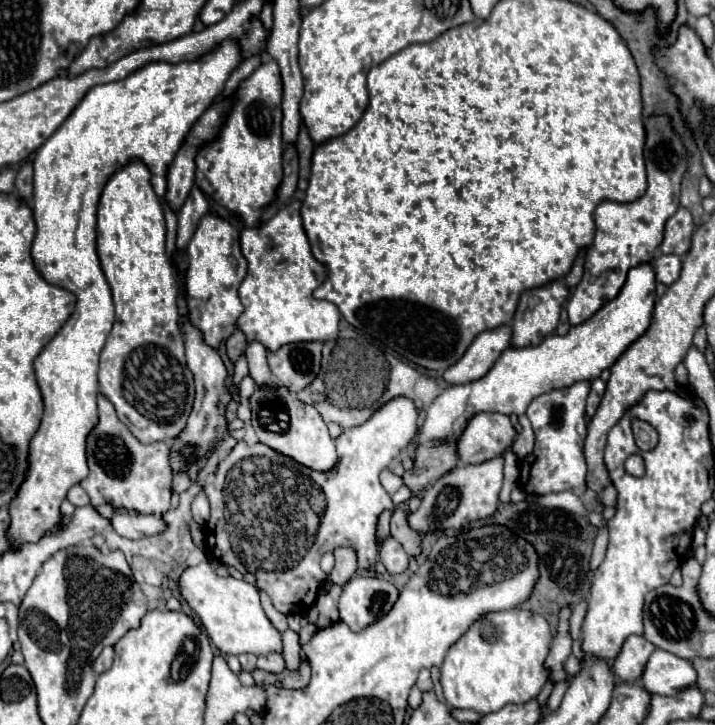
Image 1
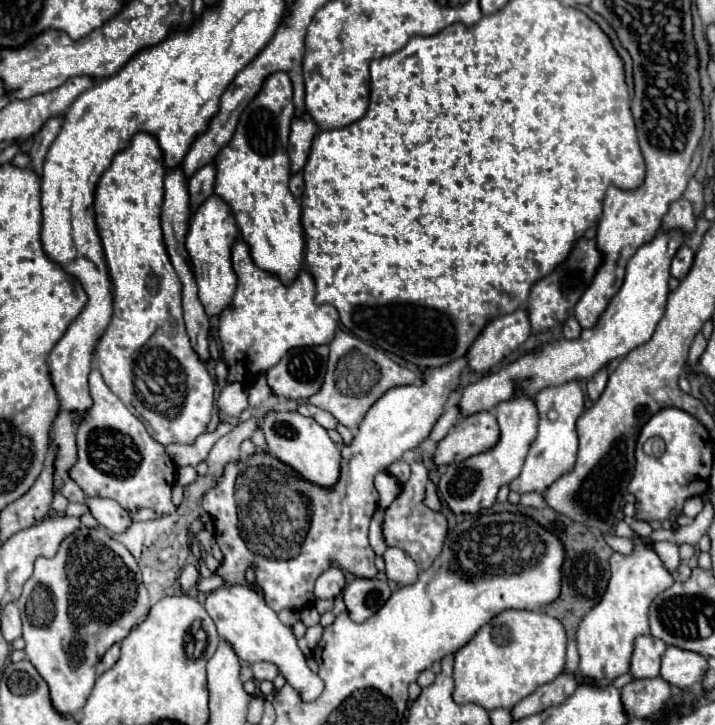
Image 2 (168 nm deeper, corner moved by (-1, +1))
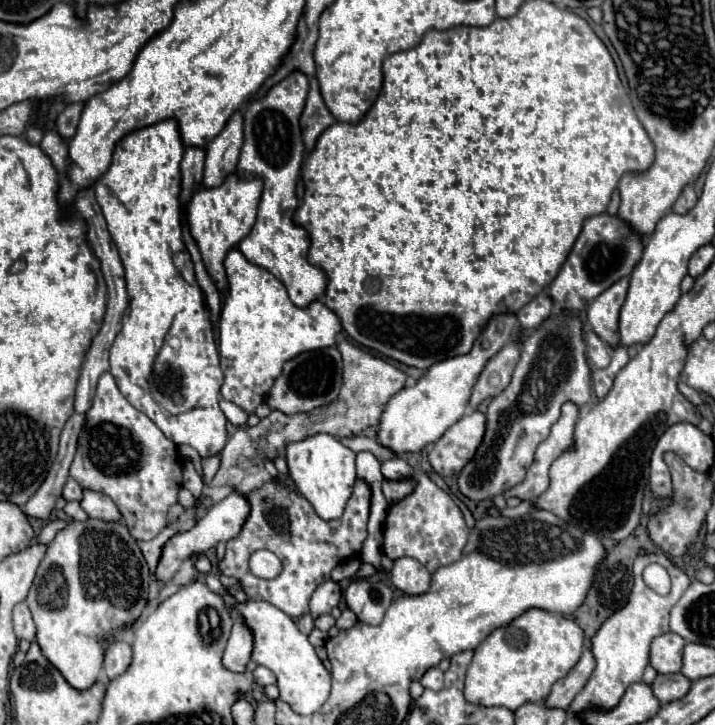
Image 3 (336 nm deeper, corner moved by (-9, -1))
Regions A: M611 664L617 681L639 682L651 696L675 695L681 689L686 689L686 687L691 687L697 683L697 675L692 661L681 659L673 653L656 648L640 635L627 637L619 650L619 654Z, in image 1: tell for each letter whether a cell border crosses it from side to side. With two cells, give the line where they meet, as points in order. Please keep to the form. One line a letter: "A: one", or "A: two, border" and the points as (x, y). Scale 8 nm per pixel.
A: two, border (655, 647), (644, 664), (639, 681)

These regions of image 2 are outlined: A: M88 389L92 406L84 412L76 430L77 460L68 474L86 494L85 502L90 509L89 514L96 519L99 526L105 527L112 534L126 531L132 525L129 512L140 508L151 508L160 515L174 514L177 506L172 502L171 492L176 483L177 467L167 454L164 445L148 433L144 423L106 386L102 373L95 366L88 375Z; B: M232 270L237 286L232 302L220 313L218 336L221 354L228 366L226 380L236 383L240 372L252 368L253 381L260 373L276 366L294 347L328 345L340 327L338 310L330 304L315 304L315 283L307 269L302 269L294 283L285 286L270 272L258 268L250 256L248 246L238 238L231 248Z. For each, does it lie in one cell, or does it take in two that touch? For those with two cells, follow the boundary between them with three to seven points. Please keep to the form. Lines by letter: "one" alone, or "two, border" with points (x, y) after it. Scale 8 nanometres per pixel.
A: two, border (86, 497), (109, 497), (117, 501), (128, 512)
B: one

